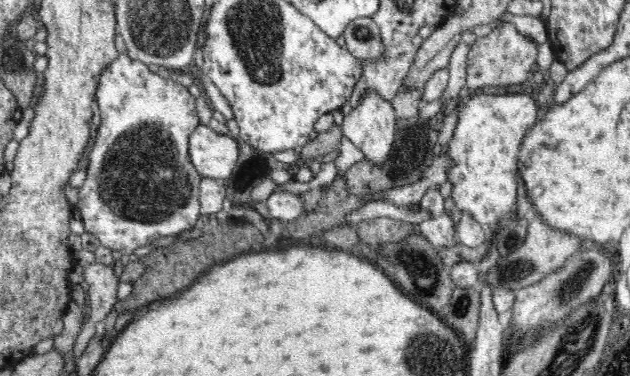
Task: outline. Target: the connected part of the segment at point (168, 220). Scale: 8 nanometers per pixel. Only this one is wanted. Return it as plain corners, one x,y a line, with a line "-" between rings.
127,53
120,54
102,73
99,85
96,86
96,92
93,93
93,98
95,96
97,96
97,102
99,102
99,112
97,114
101,114
101,126
99,126
99,132
97,132
97,140
89,148
89,154
87,154
87,170
89,170
89,174
87,174
87,182
81,186
81,192
78,193
79,202
77,206
79,206
79,209
75,210
75,212
81,212
81,218
85,222
84,231
94,234
101,242
101,246
110,248
112,251
121,252
125,259
134,258
133,252
137,248
147,246
147,244
153,242
160,242
163,236
171,236
173,232
179,232
180,229
191,228
201,214
199,182
201,182
202,176
197,172
188,153
189,138
195,131
196,126
200,124
196,99
189,92
189,88
177,84
169,77
162,78
157,74
153,74
153,72
149,71
147,65
131,59

